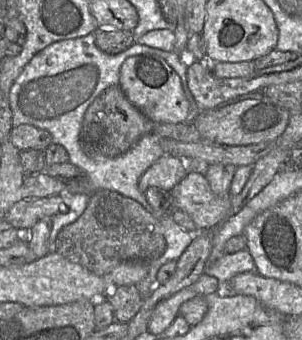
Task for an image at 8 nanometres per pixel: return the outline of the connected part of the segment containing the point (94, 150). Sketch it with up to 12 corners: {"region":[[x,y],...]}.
{"region":[[118,86],[85,112],[79,140],[93,159],[130,150],[153,123]]}

